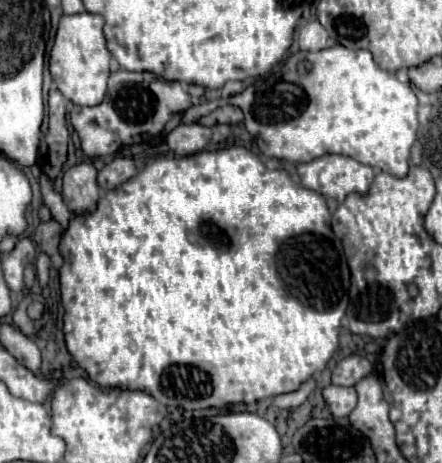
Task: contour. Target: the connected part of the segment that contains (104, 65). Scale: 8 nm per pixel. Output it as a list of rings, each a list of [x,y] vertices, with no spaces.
[[[88,11],[60,17],[48,63],[52,75],[56,77],[54,81],[60,93],[74,105],[98,105],[106,95],[106,81],[110,75],[110,51],[106,49],[102,27],[104,19]]]

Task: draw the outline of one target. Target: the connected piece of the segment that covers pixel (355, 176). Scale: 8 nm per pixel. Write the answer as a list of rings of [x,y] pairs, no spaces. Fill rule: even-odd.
[[[324,155],[298,165],[300,181],[324,197],[344,203],[348,193],[366,193],[374,181],[374,169],[346,155]]]

